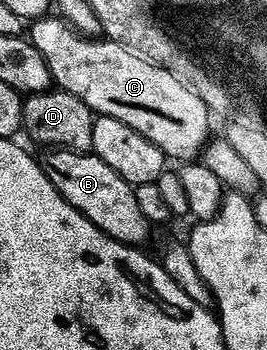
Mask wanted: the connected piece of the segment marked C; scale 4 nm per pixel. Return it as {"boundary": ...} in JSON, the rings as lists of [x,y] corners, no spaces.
{"boundary":[[[41,17],[31,27],[30,42],[46,61],[53,84],[59,90],[74,93],[74,97],[86,101],[96,115],[126,121],[130,129],[158,145],[169,160],[192,161],[203,152],[210,139],[208,107],[165,69],[111,39],[81,35],[59,17]]]}

